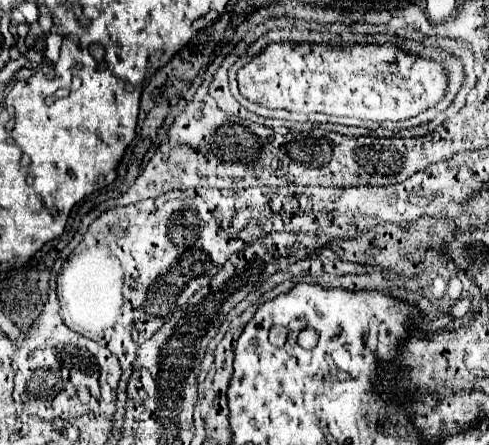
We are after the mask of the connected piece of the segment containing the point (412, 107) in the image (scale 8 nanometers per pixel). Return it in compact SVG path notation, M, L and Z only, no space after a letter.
M271 43L239 75L241 93L263 107L325 113L371 121L401 121L419 115L447 91L443 67L403 53L397 45L295 45Z

